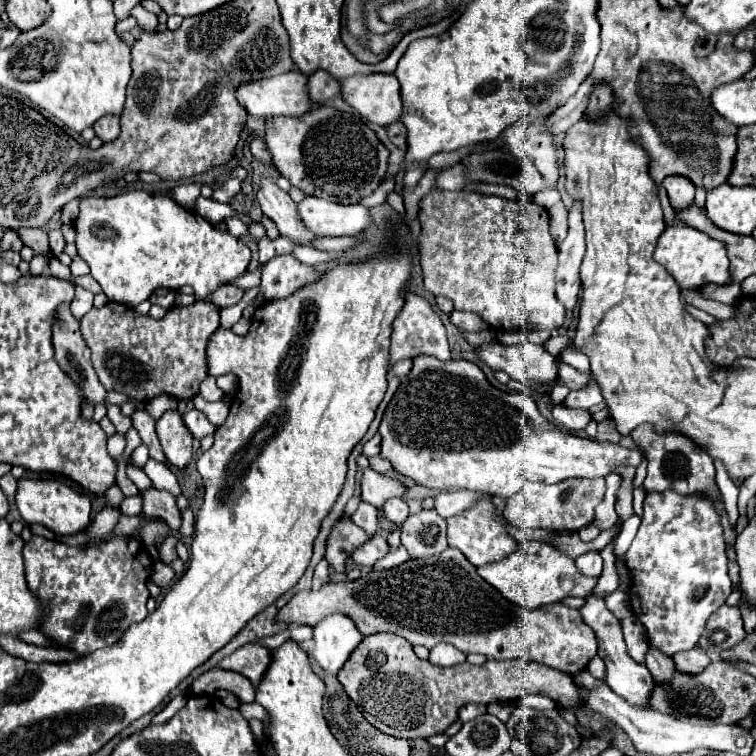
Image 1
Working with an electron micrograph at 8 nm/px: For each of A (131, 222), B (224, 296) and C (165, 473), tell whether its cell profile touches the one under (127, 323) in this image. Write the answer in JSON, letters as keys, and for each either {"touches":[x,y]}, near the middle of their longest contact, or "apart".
{"A":{"touches":[121,303]},"B":{"touches":[214,303]},"C":"apart"}

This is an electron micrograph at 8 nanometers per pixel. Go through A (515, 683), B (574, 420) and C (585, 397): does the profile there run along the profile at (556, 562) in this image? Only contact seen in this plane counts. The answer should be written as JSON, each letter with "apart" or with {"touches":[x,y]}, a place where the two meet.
{"A":"apart","B":"apart","C":"apart"}

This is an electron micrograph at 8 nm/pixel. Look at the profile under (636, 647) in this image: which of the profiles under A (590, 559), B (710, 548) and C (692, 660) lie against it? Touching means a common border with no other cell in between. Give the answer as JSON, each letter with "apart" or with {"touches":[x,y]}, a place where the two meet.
{"A":"apart","B":{"touches":[644,630]},"C":"apart"}

